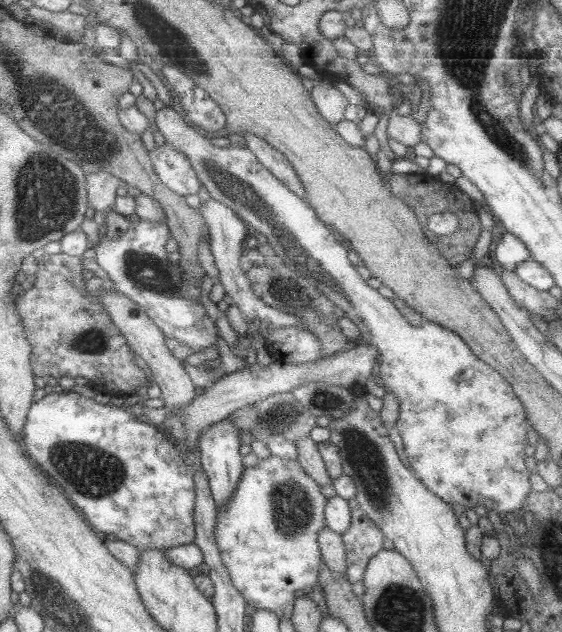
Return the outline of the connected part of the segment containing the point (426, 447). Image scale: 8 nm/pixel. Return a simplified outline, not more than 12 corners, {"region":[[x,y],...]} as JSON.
{"region":[[156,127],[375,346],[415,475],[525,510],[531,424],[454,331],[411,325],[246,146]]}

